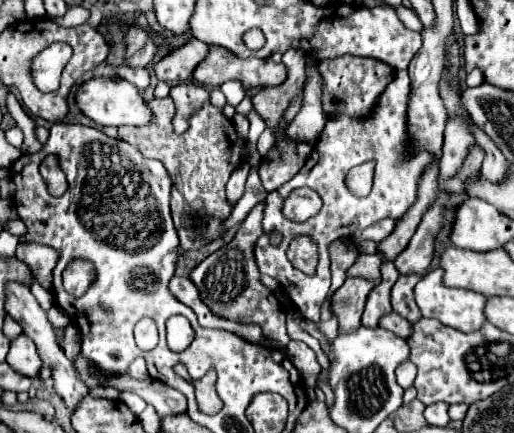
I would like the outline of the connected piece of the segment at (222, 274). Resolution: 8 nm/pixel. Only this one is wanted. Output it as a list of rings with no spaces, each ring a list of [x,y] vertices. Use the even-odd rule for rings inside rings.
[[[258,202],[238,228],[236,236],[230,244],[224,244],[220,250],[210,254],[204,262],[200,262],[192,272],[190,280],[196,284],[200,298],[208,308],[220,316],[242,324],[258,324],[262,334],[270,340],[278,340],[282,346],[290,342],[286,334],[286,312],[280,300],[260,282],[260,270],[254,260],[254,246],[262,234],[262,218],[264,218],[264,202]]]

